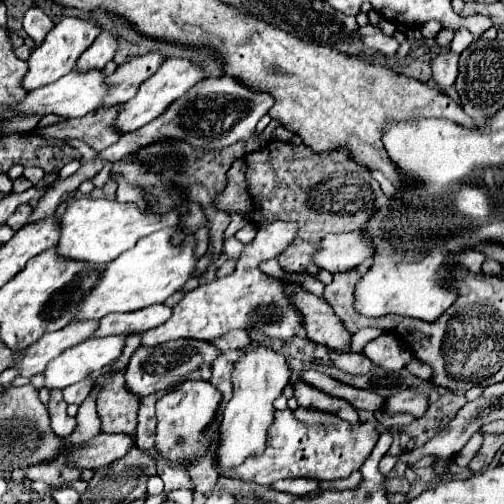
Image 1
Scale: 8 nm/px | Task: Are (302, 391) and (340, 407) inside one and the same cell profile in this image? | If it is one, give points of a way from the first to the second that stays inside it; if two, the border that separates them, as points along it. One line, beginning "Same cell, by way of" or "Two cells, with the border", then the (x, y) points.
Same cell, by way of (321, 399)

